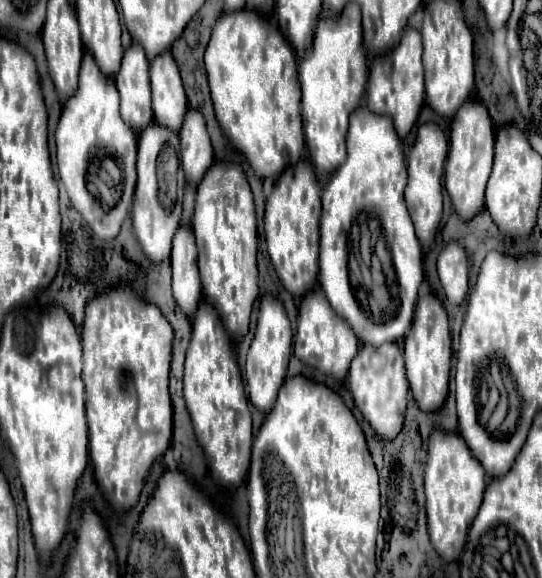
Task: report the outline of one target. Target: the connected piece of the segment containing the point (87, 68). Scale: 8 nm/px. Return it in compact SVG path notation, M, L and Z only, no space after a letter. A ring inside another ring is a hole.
M85 52L81 72L79 72L79 92L65 102L63 106L63 120L59 120L57 132L57 168L61 182L75 206L75 210L83 216L83 220L89 224L89 228L95 232L101 240L113 240L119 234L119 228L127 216L133 190L135 190L135 156L137 156L137 134L123 122L119 114L119 92L113 84L113 80L103 80L103 74L99 68L95 68L95 60L91 60L91 54ZM95 150L99 150L103 156L109 156L113 160L119 158L119 166L123 170L123 194L119 198L119 224L105 224L107 210L103 204L89 192L87 188L87 164L93 158Z

